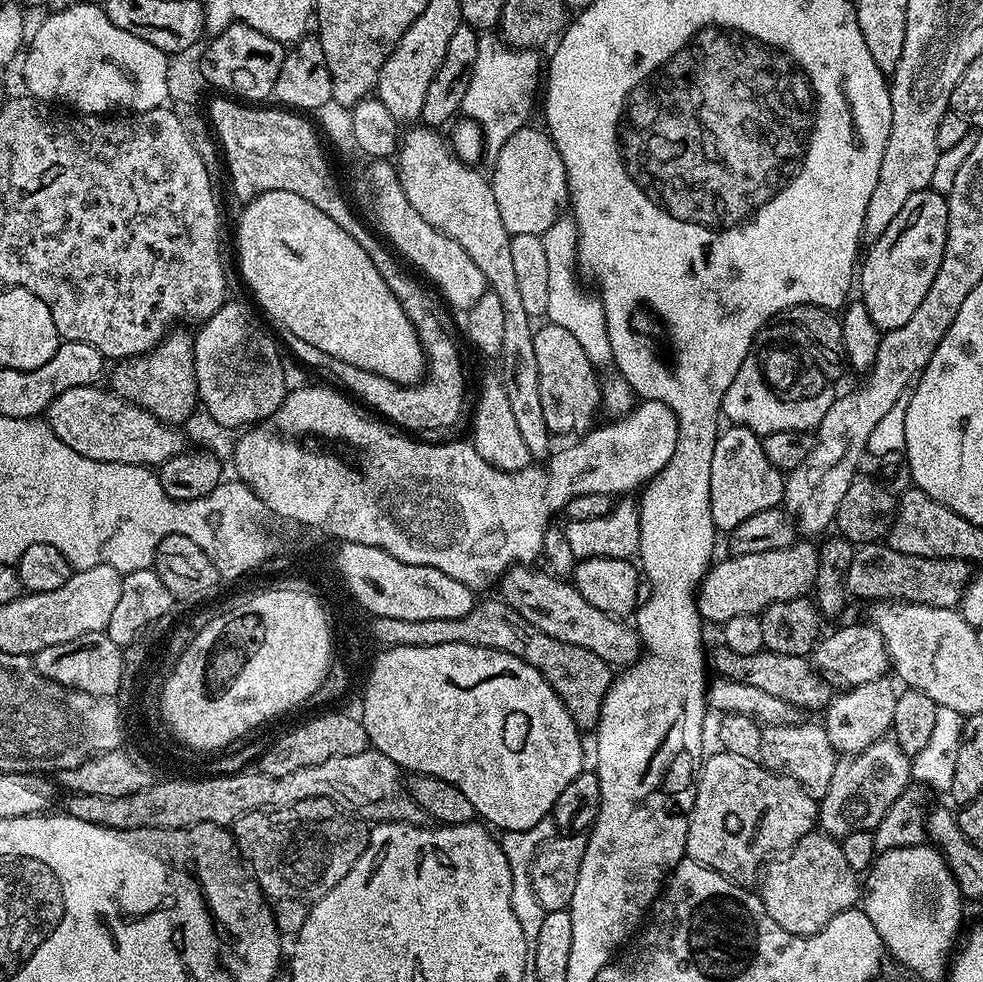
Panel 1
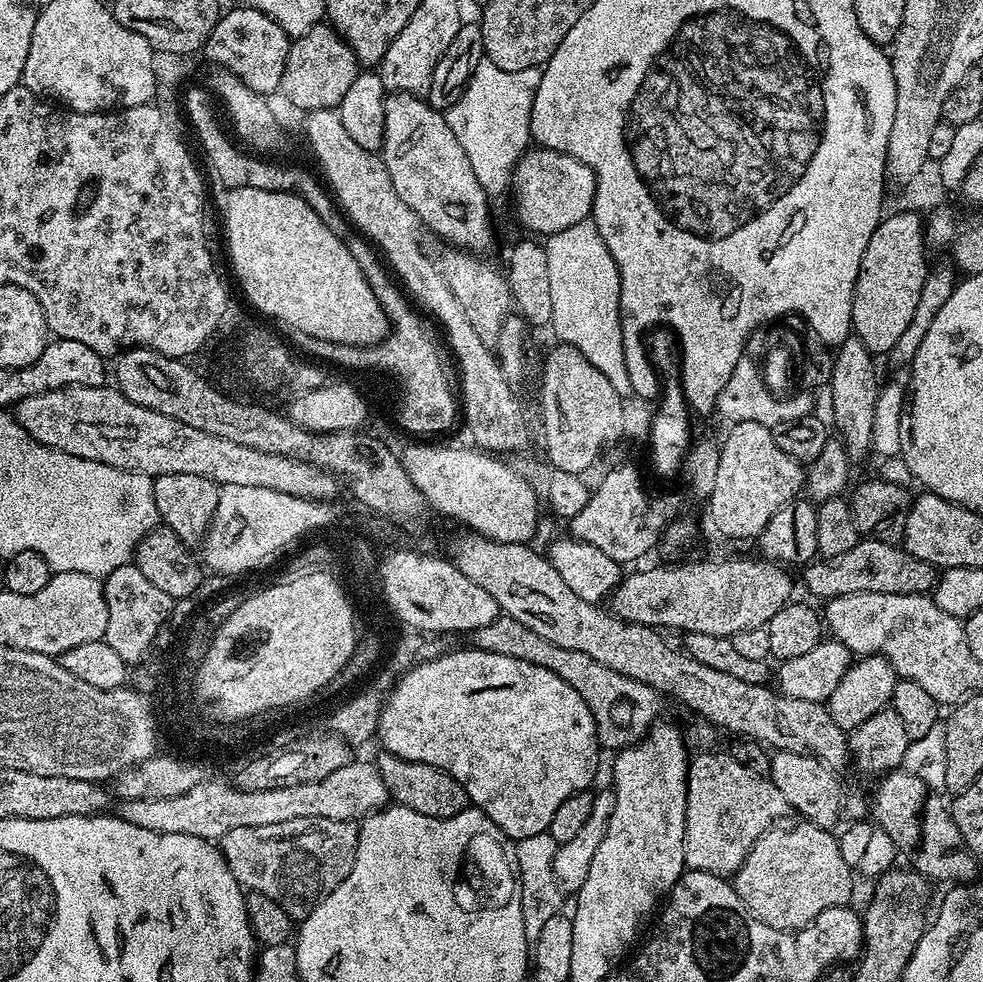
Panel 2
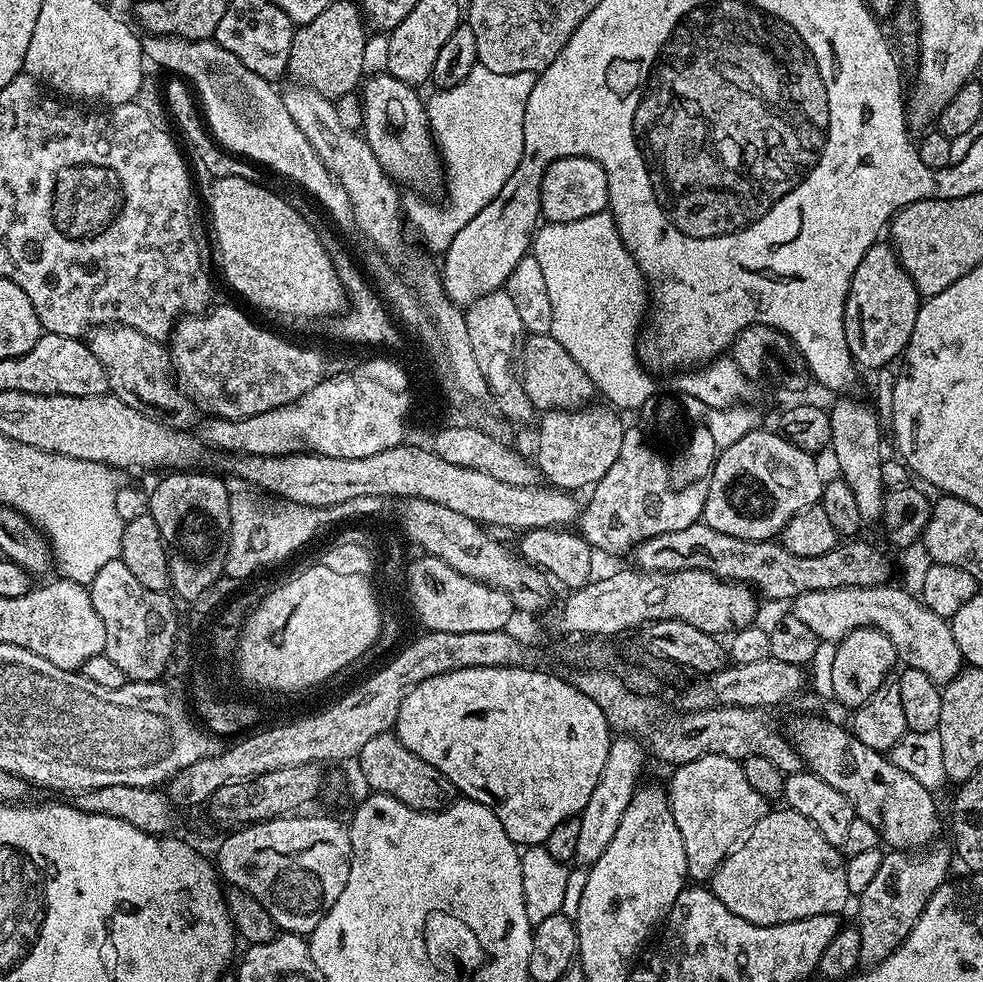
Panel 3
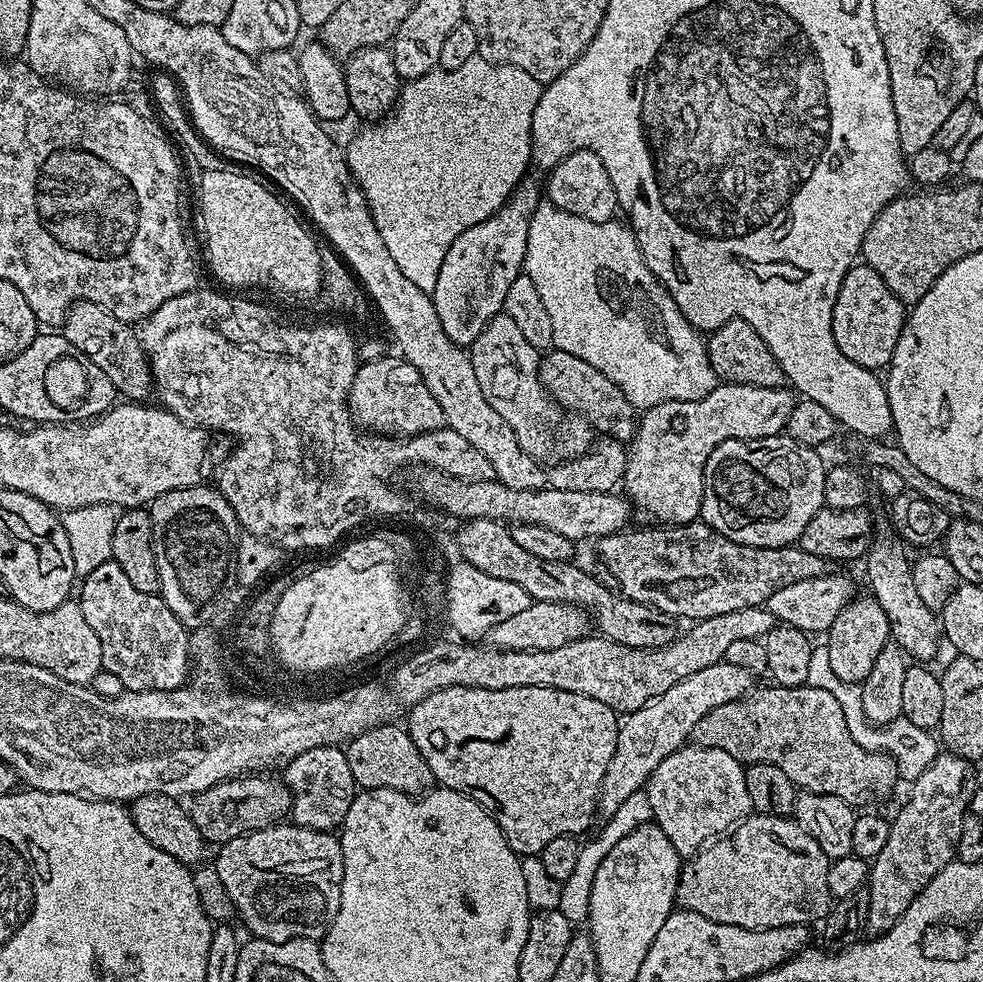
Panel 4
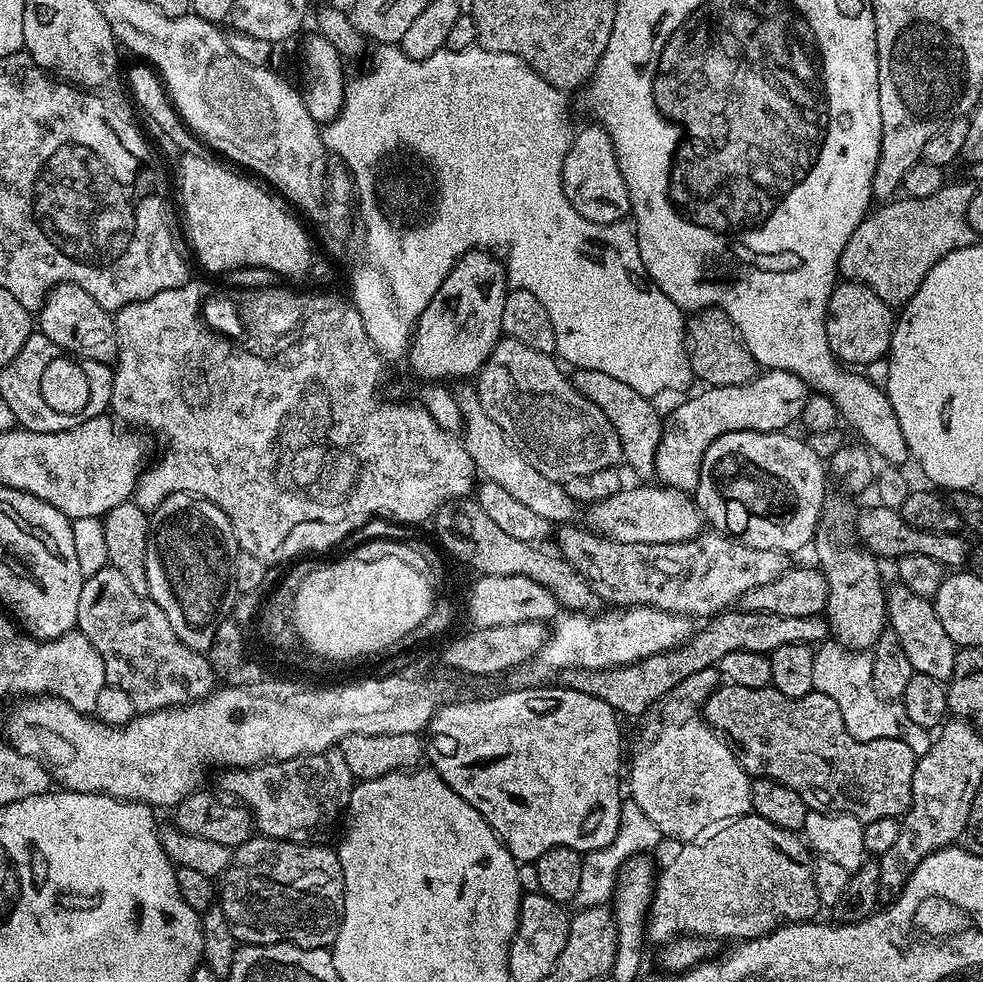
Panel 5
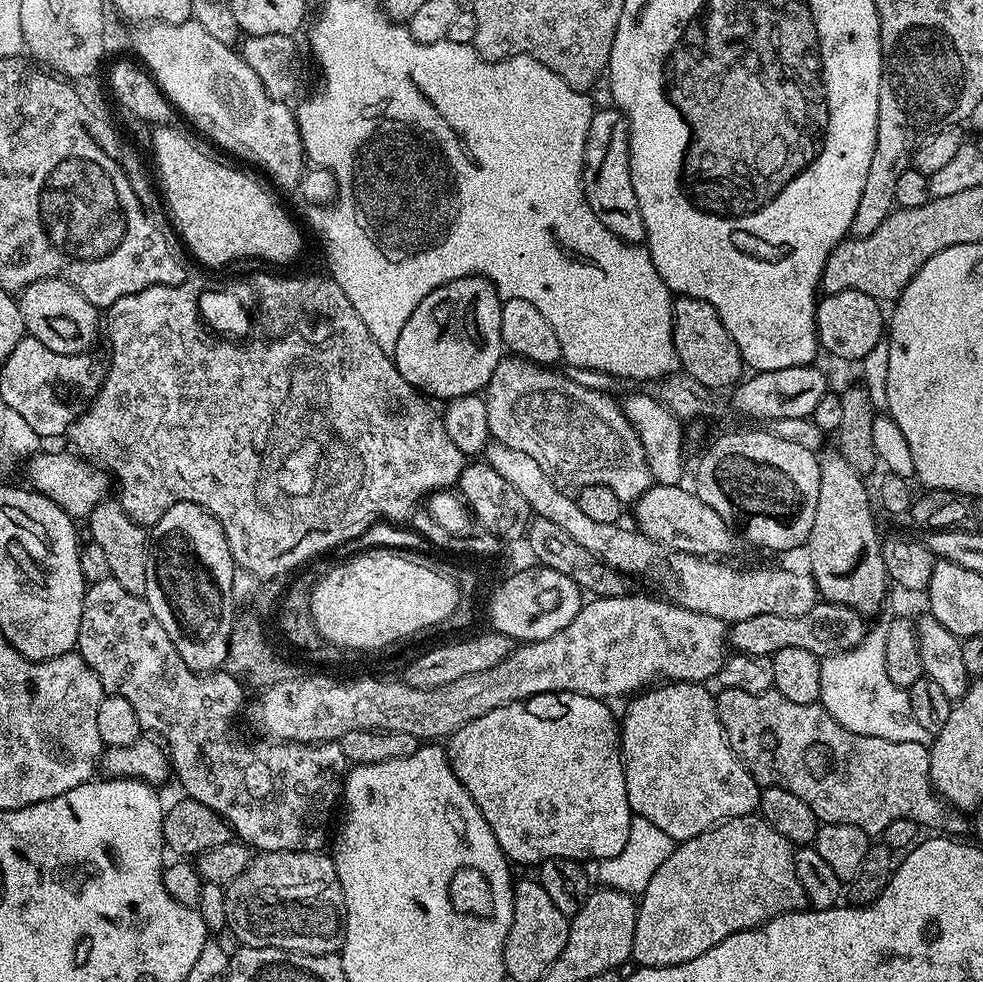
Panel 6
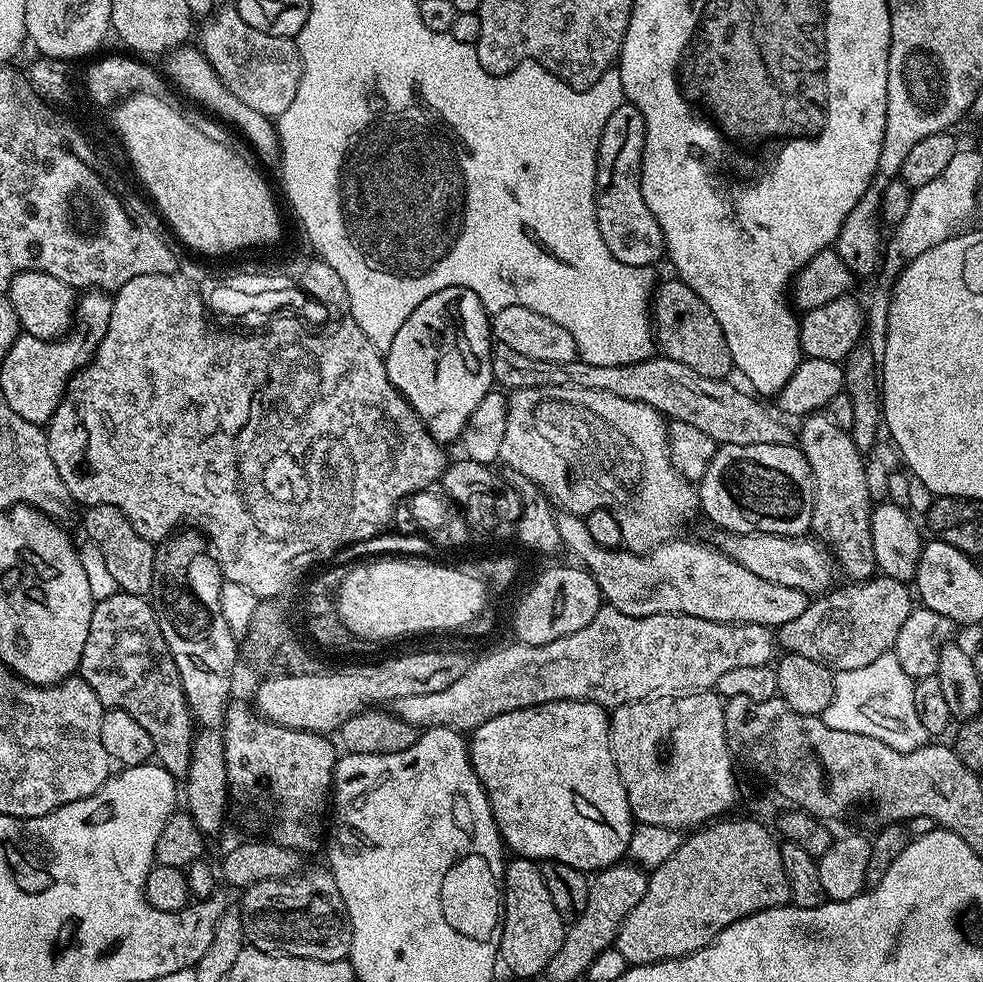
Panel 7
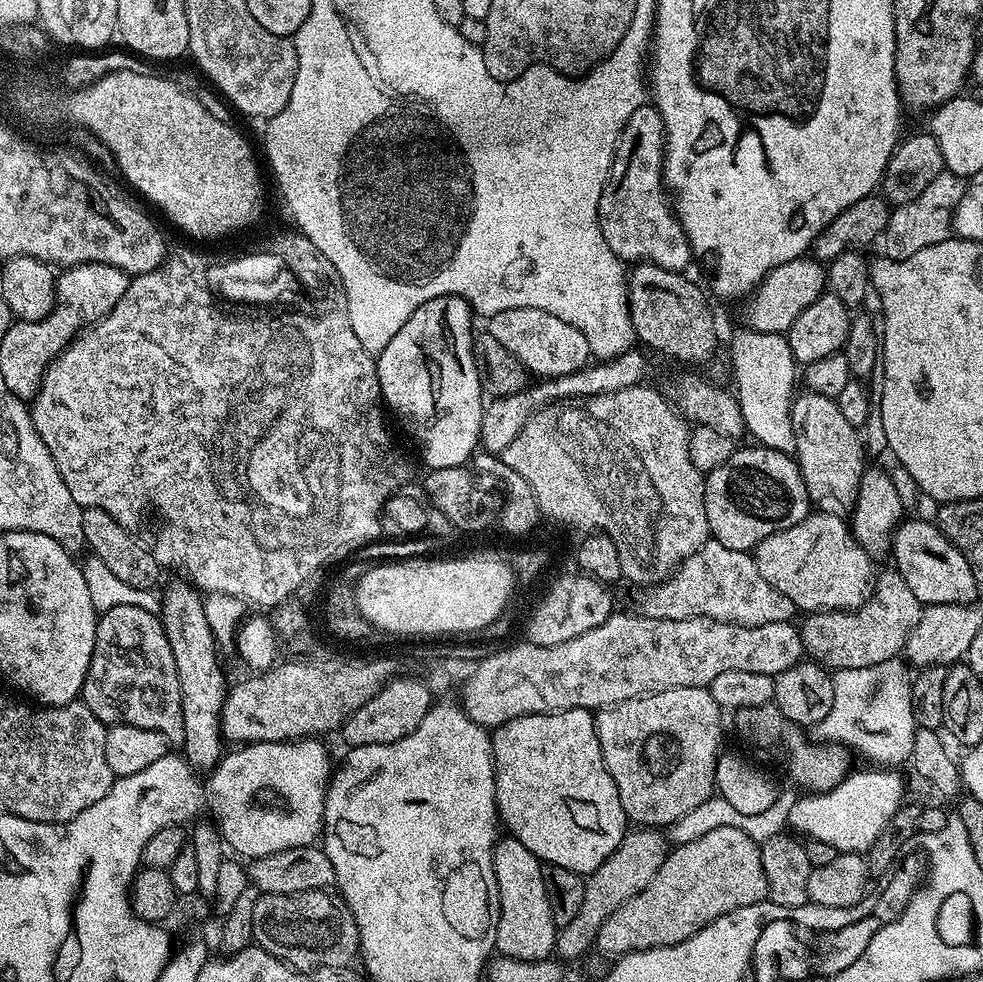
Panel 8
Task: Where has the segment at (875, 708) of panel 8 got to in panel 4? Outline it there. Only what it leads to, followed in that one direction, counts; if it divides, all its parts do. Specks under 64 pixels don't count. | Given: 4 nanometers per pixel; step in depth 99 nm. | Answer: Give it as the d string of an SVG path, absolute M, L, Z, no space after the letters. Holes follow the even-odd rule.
M813 647L810 654L810 674L807 687L830 690L830 694L834 694L835 700L838 701L838 706L842 706L842 715L846 717L846 730L850 730L850 738L854 738L854 742L858 742L858 746L862 746L868 752L884 752L887 756L892 757L897 773L903 779L905 776L905 781L916 780L922 774L922 770L926 770L926 766L930 766L930 762L936 760L938 740L929 729L914 726L914 722L903 718L883 726L870 723L866 718L866 710L862 710L862 694L859 687L842 682L838 674L830 670L830 654L827 647Z

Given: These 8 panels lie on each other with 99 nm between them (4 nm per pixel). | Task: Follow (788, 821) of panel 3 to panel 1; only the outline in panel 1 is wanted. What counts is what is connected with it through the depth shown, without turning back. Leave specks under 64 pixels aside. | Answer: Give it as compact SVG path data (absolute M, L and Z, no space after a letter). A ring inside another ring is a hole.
M819 830L809 832L794 847L773 859L763 869L759 884L758 895L766 906L766 914L770 914L782 930L795 936L809 936L822 930L834 914L853 907L862 892L858 873L850 870L842 855L840 840Z

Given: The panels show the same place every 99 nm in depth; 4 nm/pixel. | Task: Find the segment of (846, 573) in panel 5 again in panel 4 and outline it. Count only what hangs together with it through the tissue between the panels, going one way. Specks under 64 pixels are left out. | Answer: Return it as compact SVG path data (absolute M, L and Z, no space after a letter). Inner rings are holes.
M870 594L857 595L834 618L834 622L828 627L826 633L826 647L830 654L830 670L838 674L838 678L847 684L857 686L864 683L864 679L870 674L874 667L874 661L878 659L878 654L890 642L892 631L886 618L886 610L878 606L878 602Z

